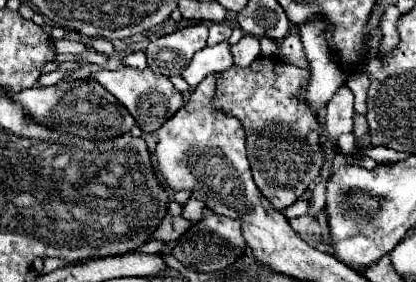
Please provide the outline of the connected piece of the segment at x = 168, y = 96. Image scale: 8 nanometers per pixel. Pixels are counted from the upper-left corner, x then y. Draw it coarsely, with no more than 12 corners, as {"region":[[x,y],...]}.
{"region":[[151,68],[91,74],[143,132],[163,126],[183,96]]}

